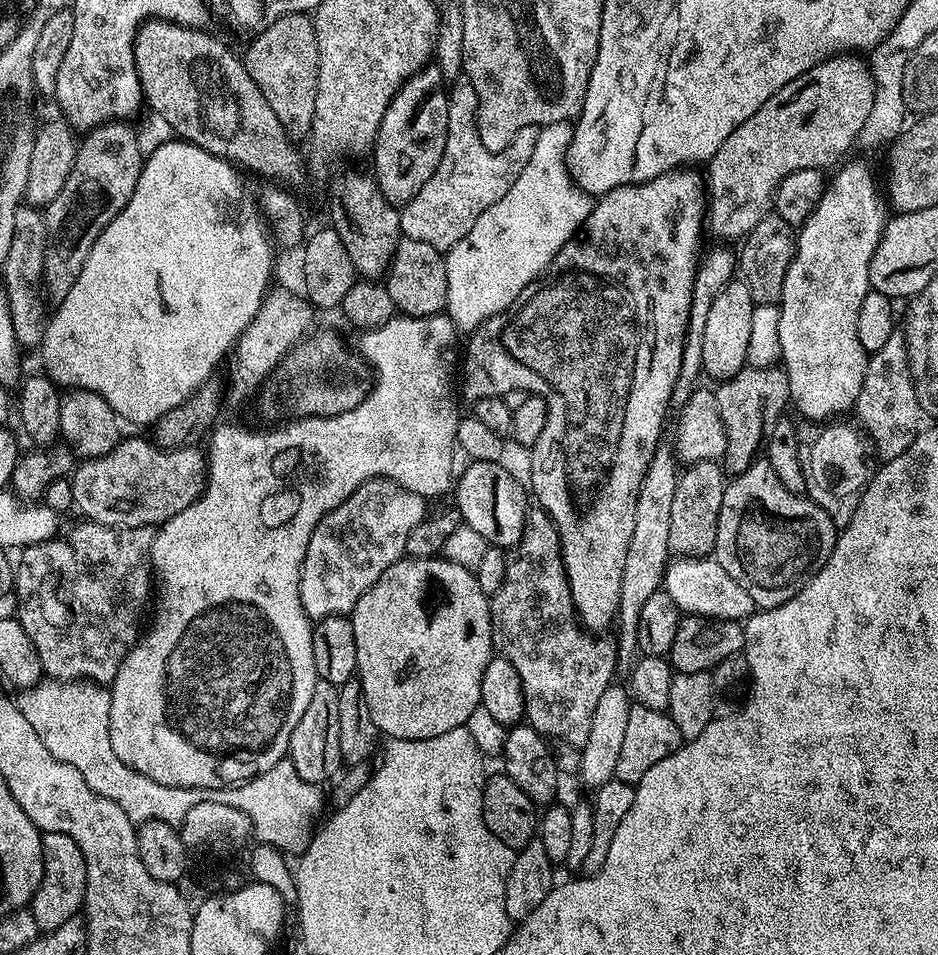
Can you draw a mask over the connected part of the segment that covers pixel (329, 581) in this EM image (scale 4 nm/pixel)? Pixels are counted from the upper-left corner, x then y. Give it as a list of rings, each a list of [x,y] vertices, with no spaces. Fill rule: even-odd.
[[[368,480],[362,486],[358,486],[358,490],[354,490],[354,494],[358,494],[358,500],[350,502],[350,498],[346,498],[348,503],[348,512],[346,512],[346,528],[338,528],[334,532],[334,522],[340,524],[338,520],[327,520],[322,522],[322,526],[314,526],[314,534],[310,534],[310,546],[306,546],[306,558],[304,564],[300,567],[300,597],[302,598],[302,606],[306,610],[308,619],[315,622],[317,620],[325,620],[328,616],[348,616],[353,606],[358,602],[358,598],[362,598],[362,594],[366,594],[366,590],[370,590],[370,586],[374,586],[374,582],[378,582],[378,578],[382,578],[382,574],[390,566],[394,566],[406,553],[406,538],[410,538],[410,530],[414,530],[414,526],[418,526],[426,519],[426,511],[424,512],[425,497],[414,494],[410,490],[406,490],[402,486],[398,486],[392,480]]]

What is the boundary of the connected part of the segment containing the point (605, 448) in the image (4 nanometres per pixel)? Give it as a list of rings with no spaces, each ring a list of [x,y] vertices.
[[[699,171],[667,172],[641,184],[618,186],[614,190],[603,193],[593,203],[592,213],[586,218],[586,222],[579,232],[568,240],[566,246],[562,246],[562,250],[556,255],[554,272],[557,272],[557,276],[545,288],[537,287],[535,289],[537,292],[532,297],[529,295],[511,313],[512,320],[507,320],[509,317],[504,314],[492,316],[467,337],[468,349],[464,352],[464,392],[469,396],[469,401],[475,402],[491,396],[504,398],[510,392],[526,392],[540,396],[545,400],[548,410],[556,410],[556,412],[560,412],[558,416],[564,416],[564,422],[566,422],[564,430],[558,430],[558,436],[556,436],[556,454],[560,454],[560,458],[562,458],[566,502],[570,504],[570,510],[574,510],[576,518],[586,518],[590,512],[596,512],[598,500],[614,484],[622,486],[622,480],[624,480],[624,484],[628,484],[628,478],[624,478],[624,476],[628,476],[628,462],[632,460],[630,456],[634,454],[634,460],[636,460],[636,444],[628,446],[628,442],[624,442],[624,432],[628,432],[628,428],[656,428],[661,433],[665,431],[664,415],[667,414],[668,408],[670,409],[672,391],[675,390],[675,384],[678,382],[682,370],[691,298],[694,294],[697,265],[702,260],[700,235],[705,235],[706,232],[706,180],[701,173],[699,176],[696,172]]]

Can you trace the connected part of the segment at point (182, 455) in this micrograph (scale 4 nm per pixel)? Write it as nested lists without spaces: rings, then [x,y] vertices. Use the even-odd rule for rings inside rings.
[[[132,436],[121,439],[106,454],[93,460],[80,460],[75,465],[70,479],[74,490],[74,508],[81,512],[85,521],[94,524],[108,524],[112,528],[143,528],[164,524],[174,514],[182,514],[204,493],[206,479],[206,456],[199,447],[162,448],[151,439],[139,440]]]

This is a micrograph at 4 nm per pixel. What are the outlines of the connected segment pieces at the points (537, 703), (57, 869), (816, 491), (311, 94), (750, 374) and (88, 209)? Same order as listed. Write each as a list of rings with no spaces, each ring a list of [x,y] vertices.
[[[532,506],[525,511],[524,533],[507,558],[502,586],[490,597],[495,651],[505,656],[518,674],[524,691],[524,714],[533,730],[552,742],[561,740],[564,744],[583,746],[590,738],[590,724],[598,700],[613,683],[612,675],[617,675],[617,645],[612,640],[604,640],[608,638],[593,638],[582,627],[572,604],[564,560],[560,557],[560,535],[556,523],[543,508]]]
[[[45,832],[42,835],[42,862],[42,882],[32,896],[30,907],[34,922],[38,922],[41,933],[47,934],[58,930],[58,926],[77,919],[78,913],[83,909],[86,894],[86,858],[82,858],[82,850],[78,842],[70,838],[70,834]]]
[[[838,420],[826,423],[815,423],[813,434],[797,433],[799,465],[802,466],[802,474],[806,480],[806,494],[831,518],[837,529],[844,528],[854,516],[860,496],[868,487],[868,481],[872,476],[872,466],[868,464],[865,439],[857,427],[848,424],[840,424]]]
[[[290,13],[259,31],[242,61],[250,78],[264,94],[275,117],[292,138],[307,137],[317,106],[317,76],[320,69],[315,23],[307,13]]]
[[[783,367],[749,368],[731,376],[715,389],[718,414],[726,434],[726,450],[723,467],[729,473],[739,474],[746,471],[758,459],[765,447],[770,426],[785,415],[784,407],[789,407],[788,374]]]
[[[111,120],[91,129],[88,136],[79,141],[74,158],[74,166],[70,170],[70,178],[66,178],[66,186],[62,186],[58,198],[46,206],[44,225],[48,231],[48,245],[44,251],[44,287],[49,301],[59,302],[70,294],[70,286],[78,282],[78,274],[82,274],[82,266],[94,246],[94,242],[110,226],[110,222],[130,202],[130,194],[134,194],[134,186],[138,186],[138,178],[144,169],[145,149],[140,149],[140,140],[132,129],[131,123],[122,120]]]

